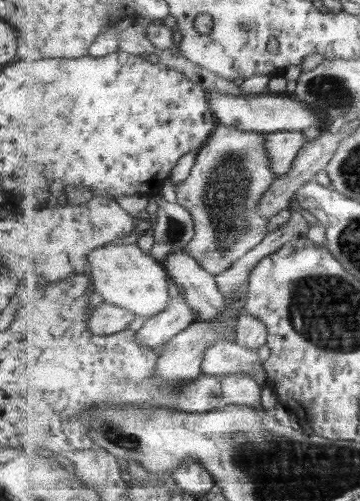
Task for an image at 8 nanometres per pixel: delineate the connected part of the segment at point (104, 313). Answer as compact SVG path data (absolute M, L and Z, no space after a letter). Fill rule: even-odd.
M102 302L96 312L90 314L89 330L100 335L112 335L130 327L136 316L130 310Z

